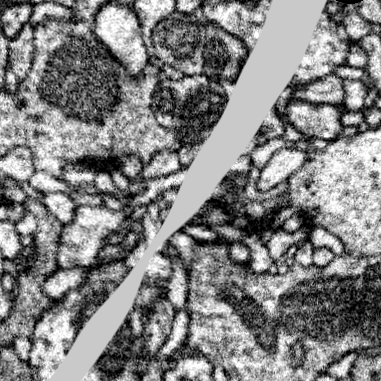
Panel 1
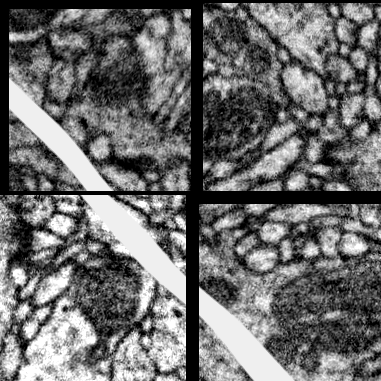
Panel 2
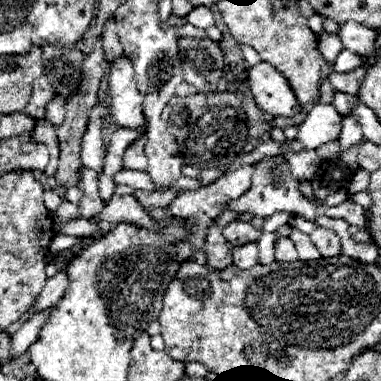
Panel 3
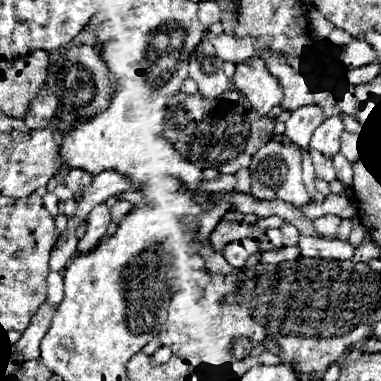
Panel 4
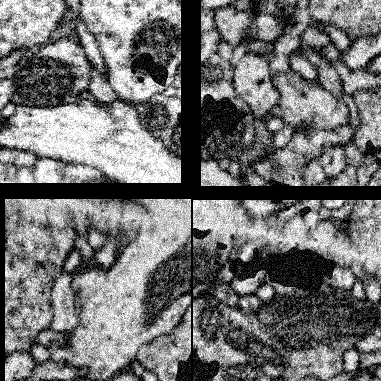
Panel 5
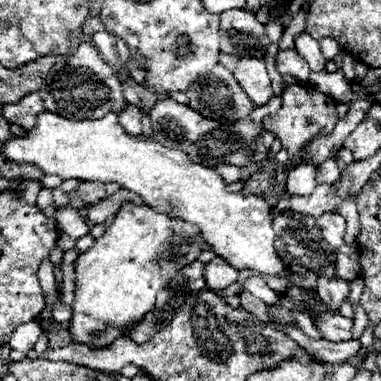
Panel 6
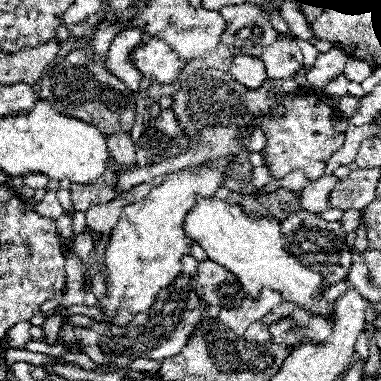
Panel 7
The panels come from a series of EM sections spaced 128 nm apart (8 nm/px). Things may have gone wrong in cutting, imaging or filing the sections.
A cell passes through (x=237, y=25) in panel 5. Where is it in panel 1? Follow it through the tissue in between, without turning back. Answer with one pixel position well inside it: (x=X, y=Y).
(x=190, y=0)

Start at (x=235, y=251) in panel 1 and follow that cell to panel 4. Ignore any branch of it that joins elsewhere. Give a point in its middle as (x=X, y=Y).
(x=228, y=232)

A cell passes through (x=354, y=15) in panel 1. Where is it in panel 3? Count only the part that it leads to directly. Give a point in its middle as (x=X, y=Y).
(x=362, y=40)

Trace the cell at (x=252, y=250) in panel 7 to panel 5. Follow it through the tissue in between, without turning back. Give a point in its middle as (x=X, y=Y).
(x=105, y=136)

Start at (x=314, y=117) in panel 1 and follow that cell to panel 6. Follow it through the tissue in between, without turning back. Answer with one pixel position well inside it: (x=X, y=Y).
(x=252, y=75)

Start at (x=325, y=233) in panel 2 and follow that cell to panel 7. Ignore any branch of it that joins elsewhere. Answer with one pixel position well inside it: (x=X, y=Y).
(x=312, y=366)

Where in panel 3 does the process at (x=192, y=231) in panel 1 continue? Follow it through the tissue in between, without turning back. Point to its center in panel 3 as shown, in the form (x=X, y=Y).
(x=274, y=189)

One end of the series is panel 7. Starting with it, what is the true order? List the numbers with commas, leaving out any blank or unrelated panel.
7, 6, 5, 4, 3, 2, 1

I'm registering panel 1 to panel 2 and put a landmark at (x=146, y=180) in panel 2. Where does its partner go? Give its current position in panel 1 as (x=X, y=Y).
(x=127, y=172)

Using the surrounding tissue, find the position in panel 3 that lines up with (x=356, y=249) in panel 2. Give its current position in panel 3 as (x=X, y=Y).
(x=325, y=251)

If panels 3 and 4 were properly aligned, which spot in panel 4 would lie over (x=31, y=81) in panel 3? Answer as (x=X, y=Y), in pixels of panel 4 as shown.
(x=35, y=83)

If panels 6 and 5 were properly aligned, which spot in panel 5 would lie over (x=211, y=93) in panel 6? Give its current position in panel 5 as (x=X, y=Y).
(x=209, y=86)

